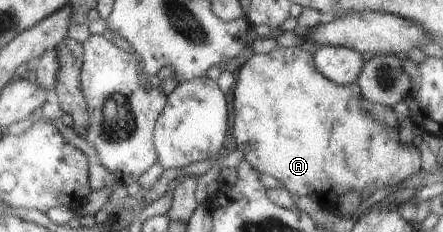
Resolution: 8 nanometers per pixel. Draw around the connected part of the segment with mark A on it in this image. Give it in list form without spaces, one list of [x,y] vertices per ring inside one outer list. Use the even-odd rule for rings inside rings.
[[[277,47],[246,58],[235,73],[232,127],[228,131],[252,169],[270,175],[292,195],[310,197],[330,210],[335,208],[337,197],[348,191],[360,198],[368,191],[372,201],[386,193],[386,187],[401,185],[421,169],[417,145],[400,143],[398,129],[386,129],[364,111],[356,83],[336,85],[322,77],[312,65],[312,52],[308,47]]]

